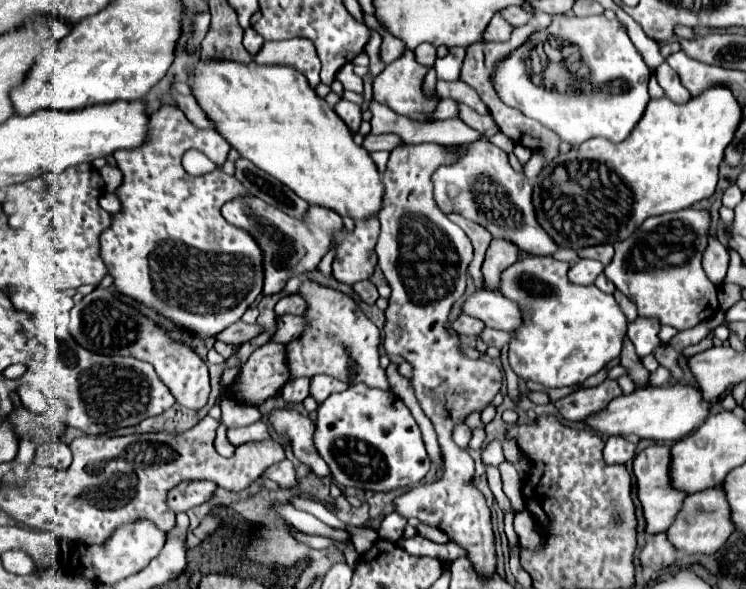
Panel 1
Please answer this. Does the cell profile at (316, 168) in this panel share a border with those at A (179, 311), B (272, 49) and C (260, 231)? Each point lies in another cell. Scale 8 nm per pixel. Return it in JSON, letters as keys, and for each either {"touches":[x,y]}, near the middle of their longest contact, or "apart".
{"A":{"touches":[221,137]},"B":{"touches":[287,65]},"C":{"touches":[328,208]}}

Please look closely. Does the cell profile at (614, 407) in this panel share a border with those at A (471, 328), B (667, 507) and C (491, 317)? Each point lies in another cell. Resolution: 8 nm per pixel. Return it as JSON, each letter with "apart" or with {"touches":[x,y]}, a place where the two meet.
{"A":"apart","B":{"touches":[660,443]},"C":"apart"}

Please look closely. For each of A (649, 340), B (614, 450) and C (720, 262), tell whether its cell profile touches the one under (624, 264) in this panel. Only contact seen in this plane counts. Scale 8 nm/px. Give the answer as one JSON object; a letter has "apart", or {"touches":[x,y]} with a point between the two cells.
{"A":{"touches":[651,318]},"B":"apart","C":{"touches":[702,265]}}

